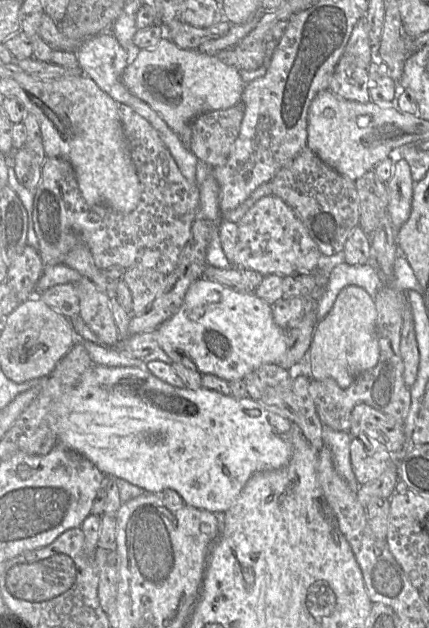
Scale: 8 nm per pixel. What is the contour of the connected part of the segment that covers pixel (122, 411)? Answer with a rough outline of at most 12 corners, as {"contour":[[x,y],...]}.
{"contour":[[92,365],[61,444],[214,514],[293,455],[249,396]]}

